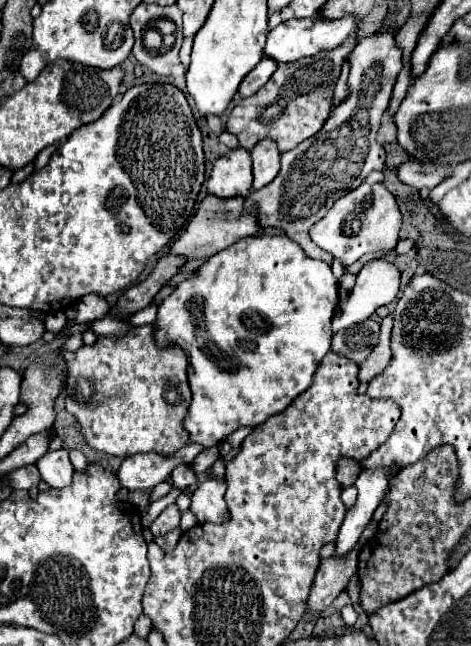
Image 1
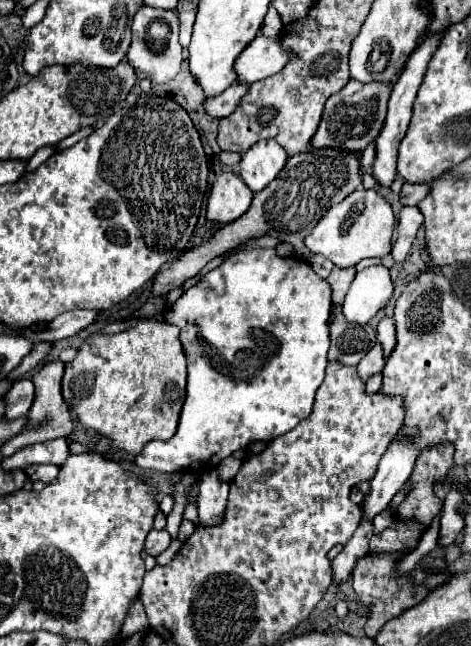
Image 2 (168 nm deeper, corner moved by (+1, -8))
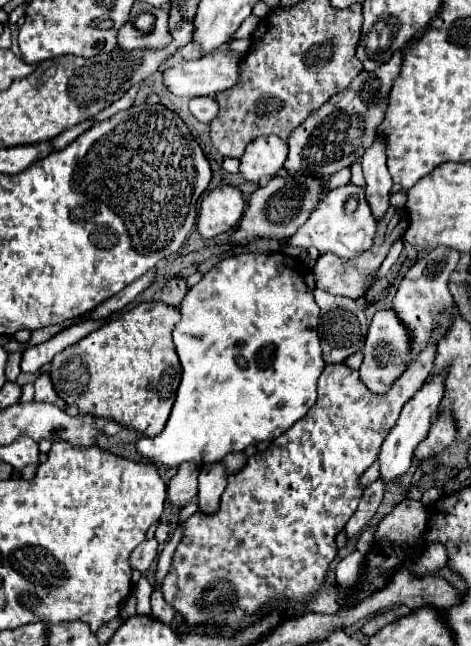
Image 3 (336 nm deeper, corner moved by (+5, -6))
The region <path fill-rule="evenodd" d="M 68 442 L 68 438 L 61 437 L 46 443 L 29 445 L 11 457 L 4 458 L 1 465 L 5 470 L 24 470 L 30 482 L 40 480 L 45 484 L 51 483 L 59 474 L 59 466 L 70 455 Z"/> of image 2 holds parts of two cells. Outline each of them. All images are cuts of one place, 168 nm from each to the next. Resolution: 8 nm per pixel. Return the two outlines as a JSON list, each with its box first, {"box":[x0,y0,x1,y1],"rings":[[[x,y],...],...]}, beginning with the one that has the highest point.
[{"box":[1,437,70,470],"rings":[[[61,437],[46,443],[29,445],[29,447],[17,451],[11,457],[4,458],[1,465],[5,470],[25,470],[29,465],[36,464],[61,466],[70,455],[68,442],[68,438]]]},{"box":[24,464,59,484],"rings":[[[50,464],[29,465],[24,470],[24,473],[27,474],[30,482],[40,480],[47,484],[56,479],[57,474],[59,474],[59,466]]]}]

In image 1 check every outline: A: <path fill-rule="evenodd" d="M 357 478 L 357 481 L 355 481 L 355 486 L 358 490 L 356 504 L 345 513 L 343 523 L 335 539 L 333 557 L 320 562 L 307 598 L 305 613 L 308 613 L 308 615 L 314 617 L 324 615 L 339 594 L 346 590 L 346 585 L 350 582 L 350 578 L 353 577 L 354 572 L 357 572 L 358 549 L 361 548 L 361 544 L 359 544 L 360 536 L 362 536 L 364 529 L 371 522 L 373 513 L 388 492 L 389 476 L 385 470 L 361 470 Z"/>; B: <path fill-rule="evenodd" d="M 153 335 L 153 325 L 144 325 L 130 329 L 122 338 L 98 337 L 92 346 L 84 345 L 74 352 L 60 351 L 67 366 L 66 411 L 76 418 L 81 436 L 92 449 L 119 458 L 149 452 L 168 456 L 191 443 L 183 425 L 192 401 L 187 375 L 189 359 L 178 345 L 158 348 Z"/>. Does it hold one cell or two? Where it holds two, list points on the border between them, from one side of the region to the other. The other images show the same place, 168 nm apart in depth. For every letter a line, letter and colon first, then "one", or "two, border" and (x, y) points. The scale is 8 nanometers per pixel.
A: two, border (358, 543), (356, 548), (344, 557), (333, 557)
B: one

